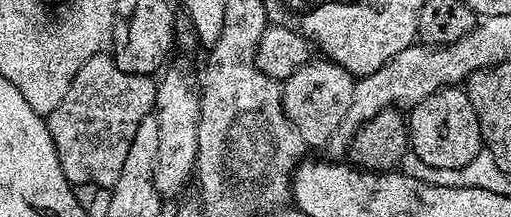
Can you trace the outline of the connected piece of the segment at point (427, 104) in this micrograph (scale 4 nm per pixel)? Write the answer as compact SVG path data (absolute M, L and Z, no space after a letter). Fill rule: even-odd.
M461 86L443 87L420 101L409 112L408 130L410 147L429 167L436 169L461 169L484 150L480 121L472 101Z

